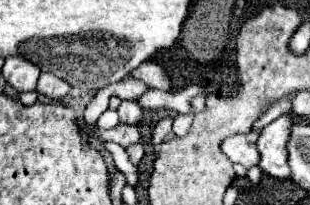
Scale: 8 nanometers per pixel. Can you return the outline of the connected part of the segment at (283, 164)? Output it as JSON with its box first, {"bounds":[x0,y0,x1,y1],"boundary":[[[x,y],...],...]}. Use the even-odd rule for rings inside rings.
{"bounds":[258,115,292,179],"boundary":[[[282,115],[276,121],[272,121],[266,129],[262,129],[258,137],[258,151],[260,151],[258,167],[276,179],[290,177],[288,155],[286,155],[290,127],[292,127],[290,115]]]}

